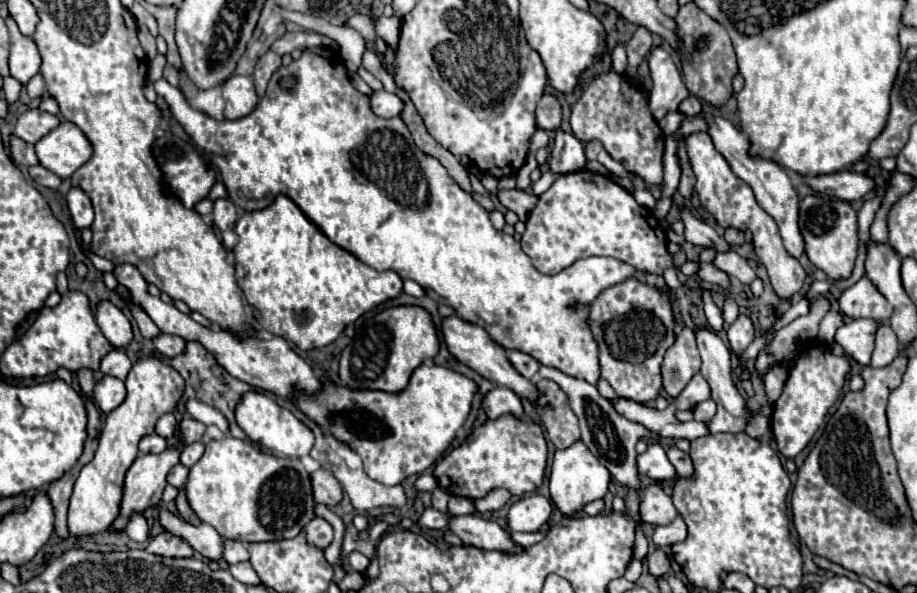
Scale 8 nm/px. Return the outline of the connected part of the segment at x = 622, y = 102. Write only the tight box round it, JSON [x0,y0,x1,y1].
[571,71,665,185]

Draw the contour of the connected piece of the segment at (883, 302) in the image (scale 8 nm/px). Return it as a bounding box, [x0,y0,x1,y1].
[839,275,893,321]

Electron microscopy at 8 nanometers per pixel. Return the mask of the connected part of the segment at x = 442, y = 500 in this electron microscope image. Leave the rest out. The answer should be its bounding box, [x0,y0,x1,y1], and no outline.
[431,487,449,513]

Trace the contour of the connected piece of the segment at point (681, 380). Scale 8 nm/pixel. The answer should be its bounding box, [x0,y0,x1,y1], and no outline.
[661,329,701,397]

